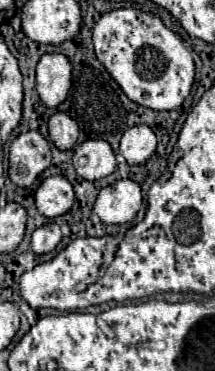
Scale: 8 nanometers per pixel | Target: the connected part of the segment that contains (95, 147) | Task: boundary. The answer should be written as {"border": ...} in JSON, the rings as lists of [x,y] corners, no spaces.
{"border":[[[88,139],[74,149],[74,169],[86,181],[102,179],[116,169],[116,157],[110,143],[102,139]]]}

